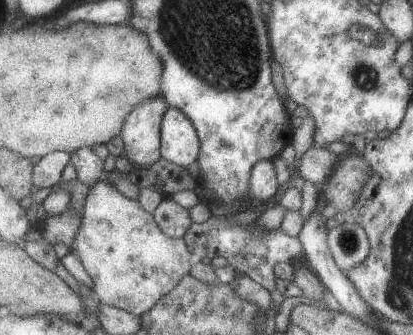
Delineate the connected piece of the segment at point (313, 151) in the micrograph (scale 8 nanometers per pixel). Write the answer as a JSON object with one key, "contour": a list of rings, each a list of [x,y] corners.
{"contour":[[[308,148],[302,155],[298,171],[307,185],[322,186],[326,183],[331,171],[339,162],[341,155],[335,155],[328,148]]]}

